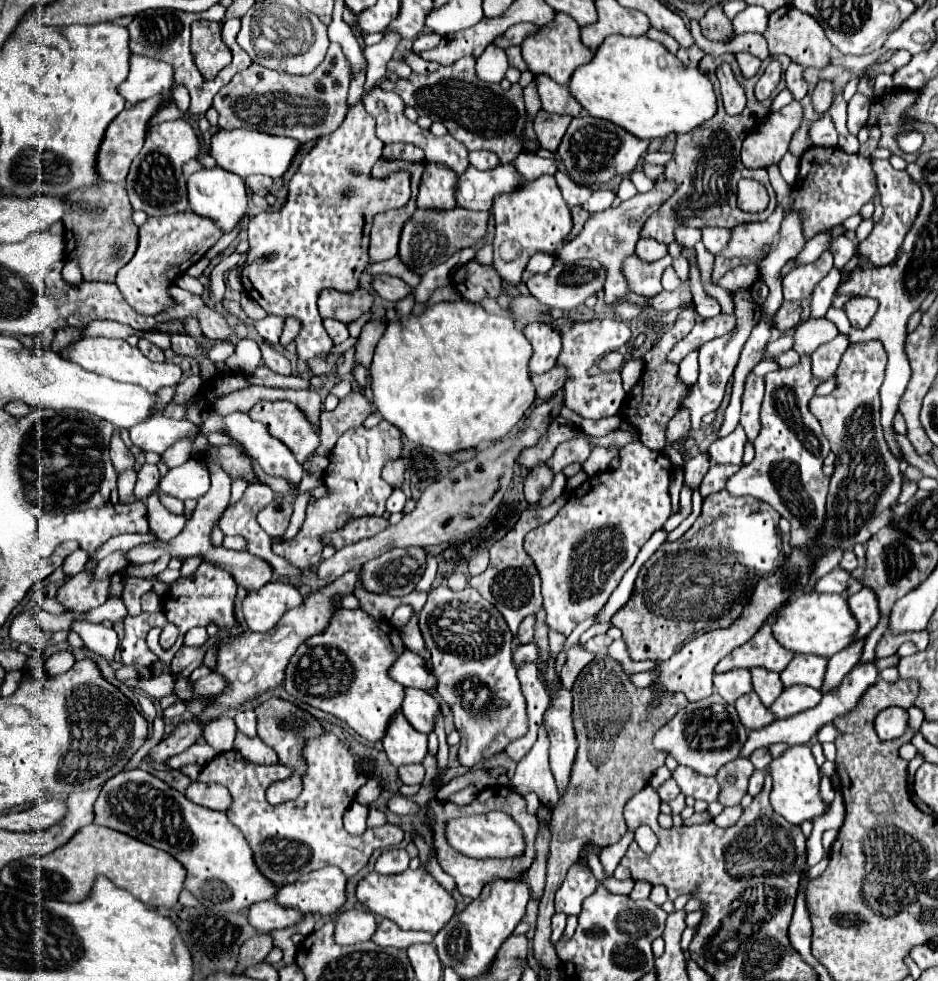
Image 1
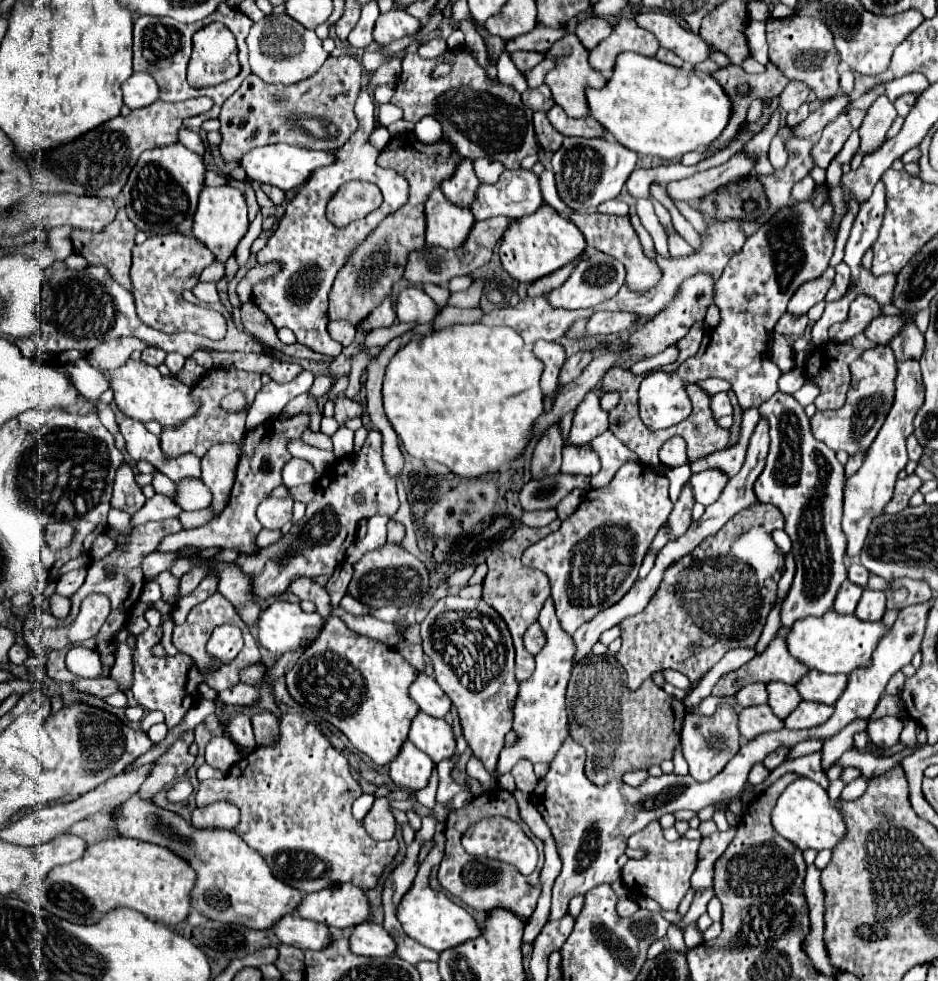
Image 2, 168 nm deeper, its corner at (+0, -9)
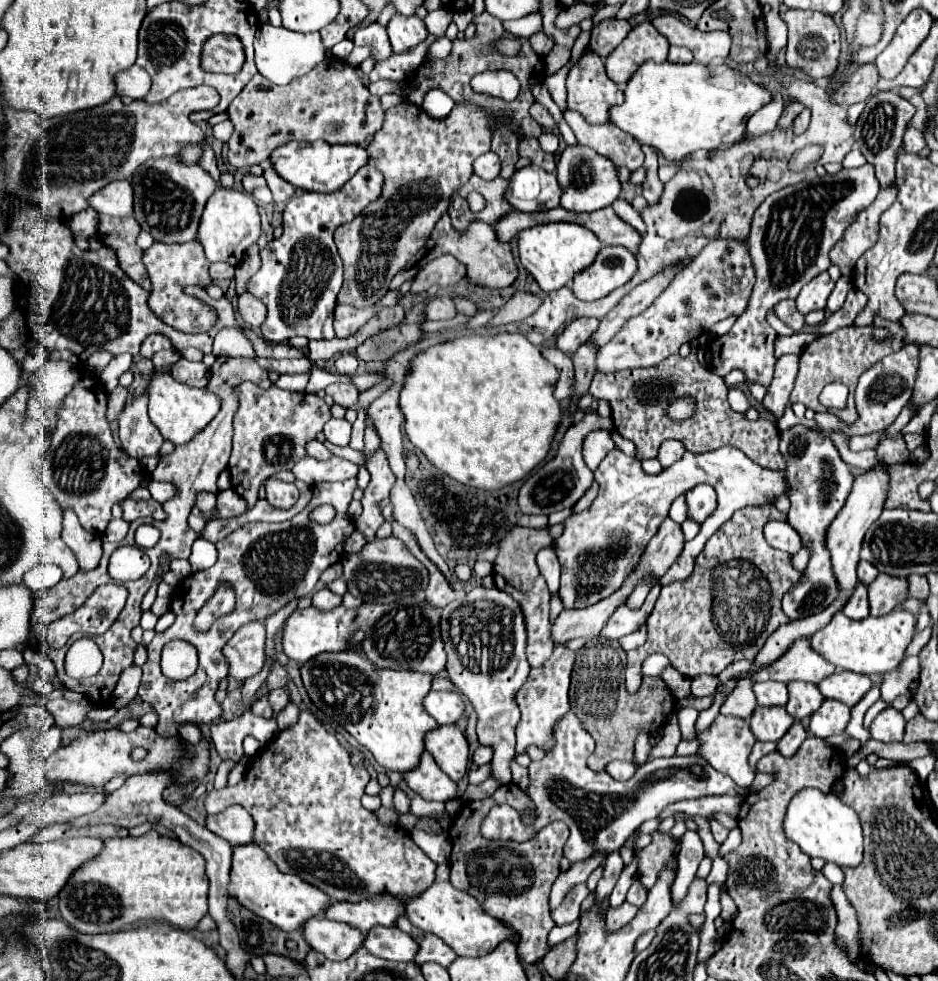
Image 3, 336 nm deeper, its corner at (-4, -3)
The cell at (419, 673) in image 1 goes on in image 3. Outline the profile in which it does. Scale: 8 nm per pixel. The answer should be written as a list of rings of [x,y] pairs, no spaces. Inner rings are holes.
[[[429,691],[425,697],[425,709],[439,725],[451,725],[463,717],[465,705],[457,691]]]

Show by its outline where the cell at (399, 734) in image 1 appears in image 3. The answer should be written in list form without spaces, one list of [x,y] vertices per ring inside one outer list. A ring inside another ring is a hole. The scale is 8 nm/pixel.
[[[425,751],[417,769],[405,773],[407,785],[427,801],[447,803],[457,797],[457,783],[451,781],[435,763],[435,759]]]

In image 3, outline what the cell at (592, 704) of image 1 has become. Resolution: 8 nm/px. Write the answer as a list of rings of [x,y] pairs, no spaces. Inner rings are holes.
[[[597,637],[585,643],[575,657],[575,667],[571,673],[569,701],[571,711],[579,717],[581,725],[591,733],[597,747],[589,757],[589,767],[593,771],[605,771],[605,765],[615,759],[633,759],[633,743],[641,729],[653,733],[665,725],[669,713],[673,711],[673,697],[669,693],[669,711],[665,711],[667,687],[659,677],[643,679],[637,693],[627,693],[625,689],[625,651],[615,639]]]

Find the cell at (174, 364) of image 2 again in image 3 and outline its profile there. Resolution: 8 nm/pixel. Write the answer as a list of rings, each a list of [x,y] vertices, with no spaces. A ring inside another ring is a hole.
[[[179,359],[175,365],[173,365],[173,379],[177,379],[179,383],[185,383],[189,387],[199,387],[199,389],[205,389],[207,387],[207,375],[209,375],[209,369],[203,365],[203,363],[191,363],[187,359]]]

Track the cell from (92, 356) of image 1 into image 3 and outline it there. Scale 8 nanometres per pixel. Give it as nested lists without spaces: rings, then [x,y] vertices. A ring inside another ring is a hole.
[[[155,375],[149,383],[149,417],[161,431],[161,435],[171,441],[173,445],[185,445],[191,441],[197,433],[203,431],[203,427],[219,413],[221,401],[219,395],[207,391],[207,389],[195,389],[189,385],[183,385],[175,381],[171,375]]]

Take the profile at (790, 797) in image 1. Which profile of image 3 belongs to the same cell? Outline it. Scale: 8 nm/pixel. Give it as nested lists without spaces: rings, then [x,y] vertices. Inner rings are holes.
[[[819,789],[799,791],[787,809],[785,835],[809,857],[821,857],[823,861],[831,861],[839,867],[857,867],[863,861],[863,833],[859,817],[833,793],[823,795]]]

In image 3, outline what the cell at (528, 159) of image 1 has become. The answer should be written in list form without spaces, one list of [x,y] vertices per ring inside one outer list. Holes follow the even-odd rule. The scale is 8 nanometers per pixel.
[[[543,132],[539,137],[539,144],[547,153],[555,153],[559,146],[559,139],[553,132]]]

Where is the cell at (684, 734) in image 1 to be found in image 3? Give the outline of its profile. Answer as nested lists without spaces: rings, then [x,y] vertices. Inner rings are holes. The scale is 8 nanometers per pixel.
[[[717,715],[717,719],[713,721],[713,725],[711,725],[707,731],[703,731],[703,733],[699,735],[699,739],[701,739],[699,755],[701,755],[703,759],[707,759],[717,771],[729,775],[729,777],[731,777],[739,787],[743,787],[743,789],[747,789],[747,787],[753,783],[757,771],[755,771],[755,767],[749,765],[749,755],[751,755],[751,749],[753,749],[753,745],[755,745],[757,739],[755,739],[755,735],[751,733],[749,721],[739,719],[739,717]]]

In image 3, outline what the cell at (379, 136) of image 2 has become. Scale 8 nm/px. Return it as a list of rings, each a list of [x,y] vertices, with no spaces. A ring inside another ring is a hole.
[[[291,141],[277,147],[271,155],[271,161],[275,171],[291,185],[305,191],[331,193],[341,189],[367,163],[367,149],[361,145],[327,145],[325,141]]]

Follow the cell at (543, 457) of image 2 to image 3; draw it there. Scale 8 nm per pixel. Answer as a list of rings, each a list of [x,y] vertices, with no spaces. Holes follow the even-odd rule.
[[[587,339],[583,345],[579,345],[579,349],[573,355],[573,363],[575,363],[575,397],[571,399],[571,411],[577,409],[579,397],[587,393],[589,383],[595,375],[595,355],[597,349],[591,343],[591,339]]]

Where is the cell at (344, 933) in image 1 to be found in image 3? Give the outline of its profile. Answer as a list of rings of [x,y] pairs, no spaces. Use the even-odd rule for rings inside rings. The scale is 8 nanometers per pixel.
[[[375,927],[365,935],[365,949],[387,961],[415,963],[419,945],[397,927]]]

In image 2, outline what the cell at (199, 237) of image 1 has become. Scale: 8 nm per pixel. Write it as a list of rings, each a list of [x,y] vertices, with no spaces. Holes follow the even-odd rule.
[[[179,231],[167,235],[153,235],[143,245],[133,247],[133,267],[131,267],[131,285],[135,311],[143,323],[155,327],[165,333],[191,331],[205,335],[209,339],[221,339],[225,335],[225,319],[221,313],[213,309],[203,309],[199,305],[187,303],[181,293],[185,289],[193,289],[199,281],[201,271],[211,265],[215,257],[203,243],[199,243],[193,235],[181,235]]]

